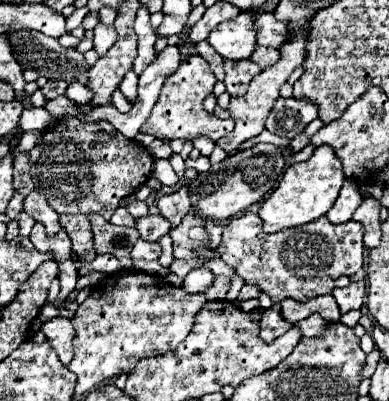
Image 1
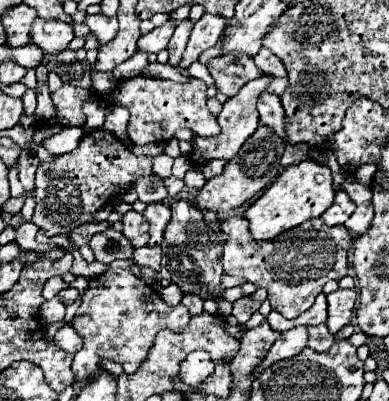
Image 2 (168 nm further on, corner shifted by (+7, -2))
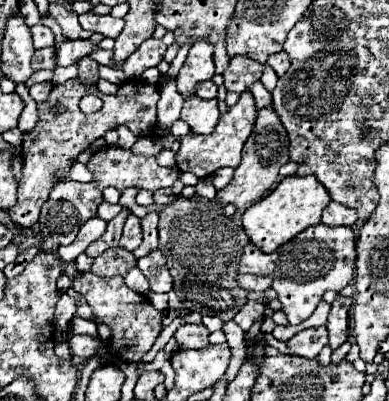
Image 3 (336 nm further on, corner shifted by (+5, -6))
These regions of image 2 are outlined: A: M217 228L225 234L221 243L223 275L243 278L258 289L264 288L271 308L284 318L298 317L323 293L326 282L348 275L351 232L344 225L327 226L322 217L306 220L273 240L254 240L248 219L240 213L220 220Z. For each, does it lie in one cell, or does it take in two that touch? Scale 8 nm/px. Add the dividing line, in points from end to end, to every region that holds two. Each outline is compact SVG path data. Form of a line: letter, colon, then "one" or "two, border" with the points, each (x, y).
A: one

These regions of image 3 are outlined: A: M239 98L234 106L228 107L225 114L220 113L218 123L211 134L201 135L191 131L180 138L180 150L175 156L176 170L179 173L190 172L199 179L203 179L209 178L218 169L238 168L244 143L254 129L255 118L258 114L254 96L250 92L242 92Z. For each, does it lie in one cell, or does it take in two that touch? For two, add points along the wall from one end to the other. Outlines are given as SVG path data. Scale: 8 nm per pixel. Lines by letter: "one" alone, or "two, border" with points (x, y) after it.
A: one

